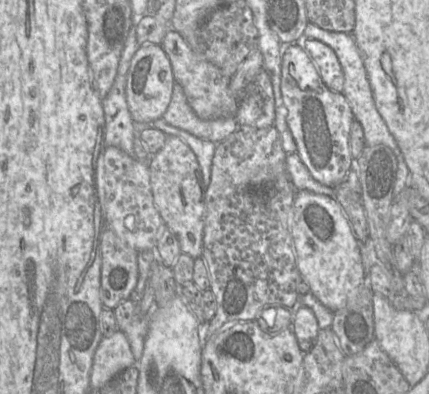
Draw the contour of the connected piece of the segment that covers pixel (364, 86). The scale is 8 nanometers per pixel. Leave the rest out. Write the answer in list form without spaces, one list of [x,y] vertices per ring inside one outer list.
[[[308,22],[304,31],[304,38],[322,41],[330,46],[336,53],[345,77],[344,89],[342,93],[349,103],[355,120],[357,120],[363,128],[366,146],[380,144],[385,145],[393,151],[397,158],[398,170],[394,187],[394,196],[398,195],[406,187],[411,186],[410,172],[405,163],[403,153],[401,152],[396,140],[390,133],[385,121],[376,109],[372,89],[363,62],[363,56],[356,45],[354,36],[352,33],[325,30],[312,22]]]

